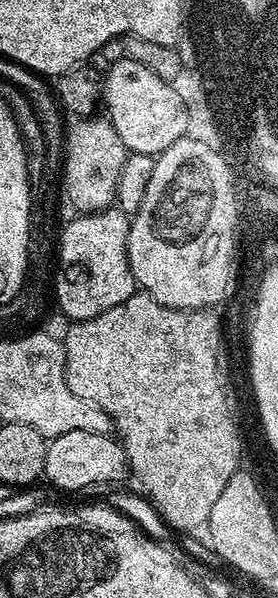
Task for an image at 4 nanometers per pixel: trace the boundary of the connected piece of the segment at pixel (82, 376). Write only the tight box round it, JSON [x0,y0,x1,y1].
[63,291,242,531]

